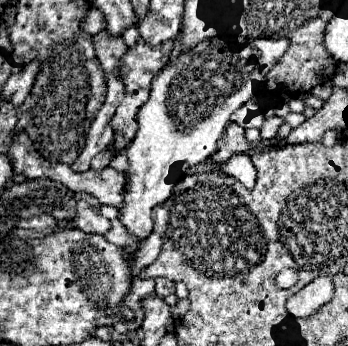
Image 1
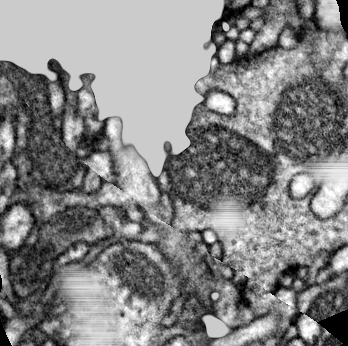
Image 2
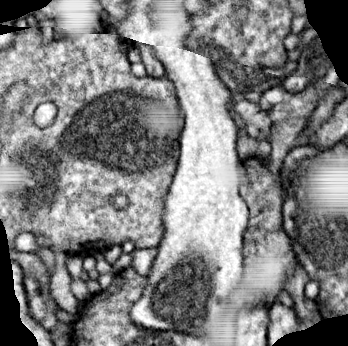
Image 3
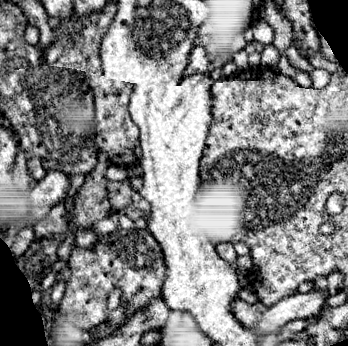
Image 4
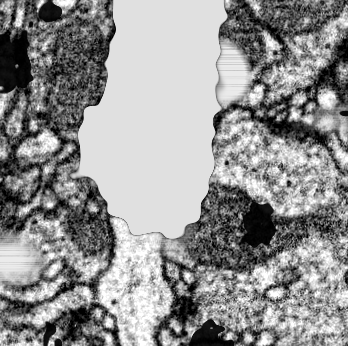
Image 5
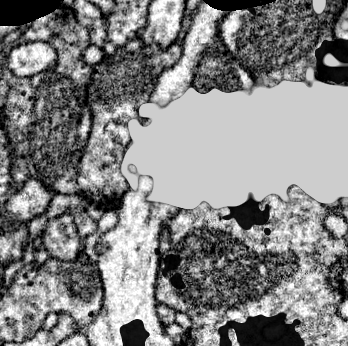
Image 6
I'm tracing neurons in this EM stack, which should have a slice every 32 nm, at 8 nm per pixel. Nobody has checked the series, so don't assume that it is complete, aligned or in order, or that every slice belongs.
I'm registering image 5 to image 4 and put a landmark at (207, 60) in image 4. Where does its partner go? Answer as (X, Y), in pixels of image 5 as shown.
(264, 100)

